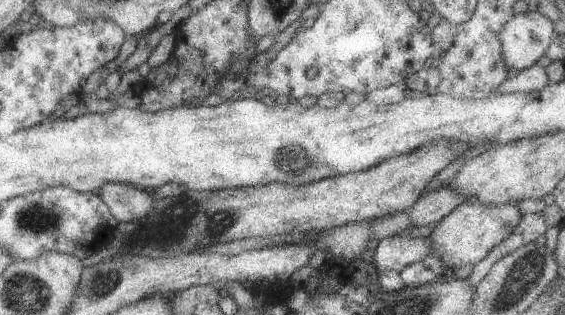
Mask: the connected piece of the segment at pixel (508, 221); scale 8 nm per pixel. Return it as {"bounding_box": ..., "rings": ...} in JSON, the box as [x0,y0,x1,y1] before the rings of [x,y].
{"bounding_box":[428,200,522,271],"rings":[[[465,200],[436,224],[432,235],[428,237],[431,240],[432,253],[436,253],[437,257],[440,257],[441,261],[453,271],[466,264],[475,266],[482,262],[495,246],[508,238],[518,226],[522,226],[522,218],[519,203],[507,202],[484,206],[477,200]]]}

